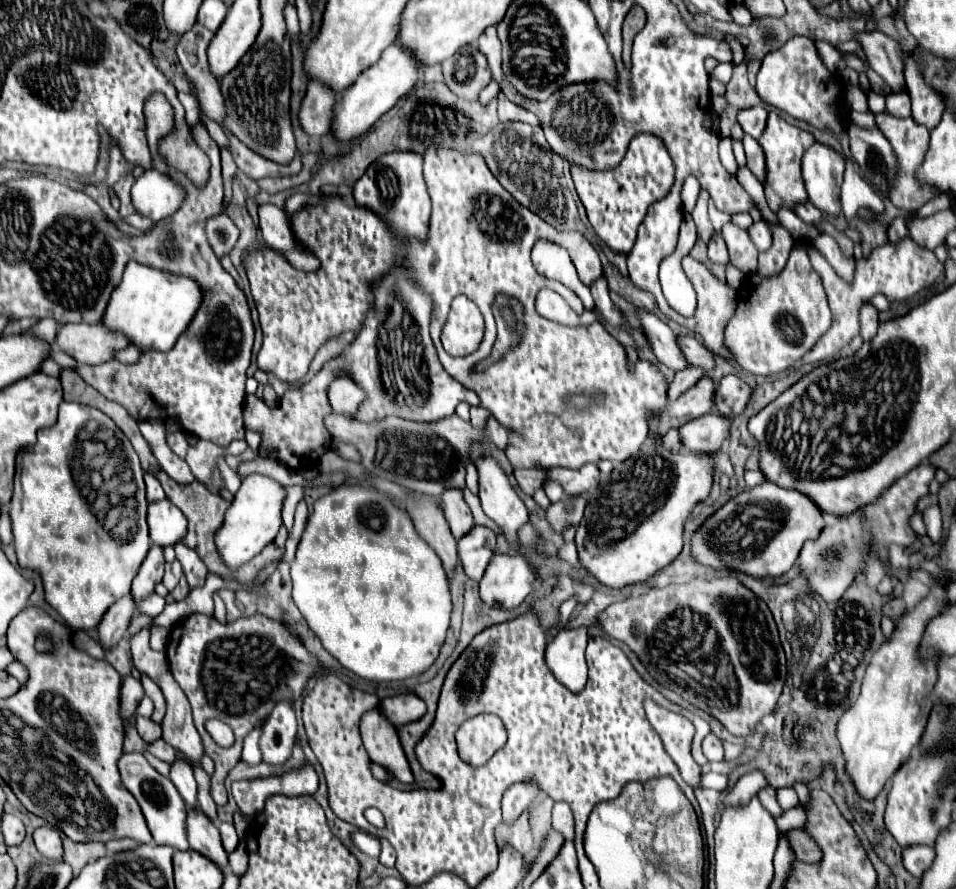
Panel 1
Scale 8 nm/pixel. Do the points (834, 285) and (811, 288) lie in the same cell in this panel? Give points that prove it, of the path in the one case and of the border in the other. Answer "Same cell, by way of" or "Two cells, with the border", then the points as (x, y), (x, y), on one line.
Two cells, with the border (804, 243), (812, 267), (817, 271), (822, 280), (824, 291), (827, 293), (829, 308)

